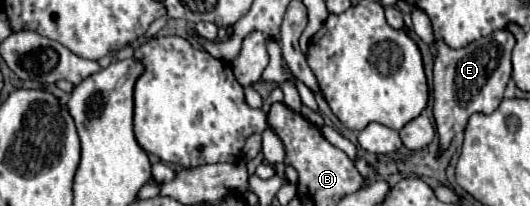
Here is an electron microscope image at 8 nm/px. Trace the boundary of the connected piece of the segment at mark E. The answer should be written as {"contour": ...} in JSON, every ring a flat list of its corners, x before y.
{"contour":[[496,30,490,36,480,38,460,50,452,50,442,40,436,42,438,54,434,62,434,120,442,148,448,148,452,138,458,132,464,132,464,126,472,114,492,114,500,106,512,74,510,56,514,42,514,36,506,30]]}

